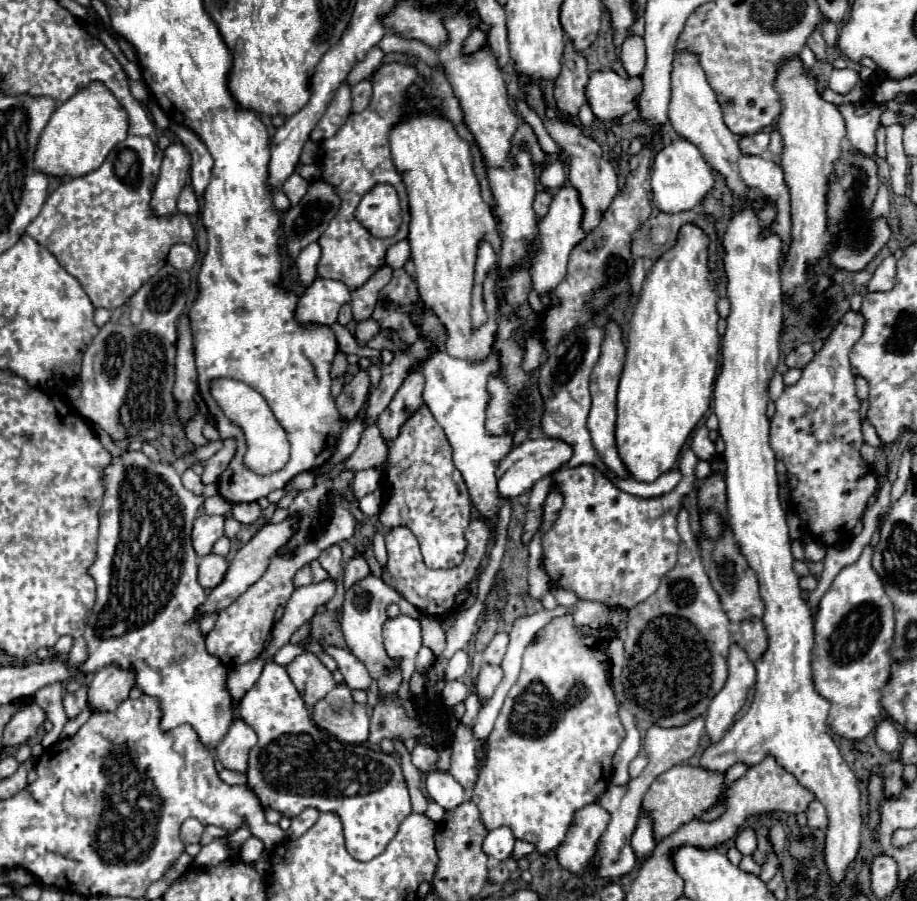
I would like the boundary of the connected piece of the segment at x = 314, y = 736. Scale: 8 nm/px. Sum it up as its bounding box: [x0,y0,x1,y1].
[240,659,412,861]

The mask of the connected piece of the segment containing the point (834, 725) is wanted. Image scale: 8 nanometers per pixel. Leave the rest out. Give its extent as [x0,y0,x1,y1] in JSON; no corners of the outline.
[812,545,894,739]

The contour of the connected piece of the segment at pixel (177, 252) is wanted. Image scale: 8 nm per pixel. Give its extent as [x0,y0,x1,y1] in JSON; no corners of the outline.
[168,245,196,269]

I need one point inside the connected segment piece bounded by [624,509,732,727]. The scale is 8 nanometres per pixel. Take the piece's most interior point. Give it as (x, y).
(676, 646)

